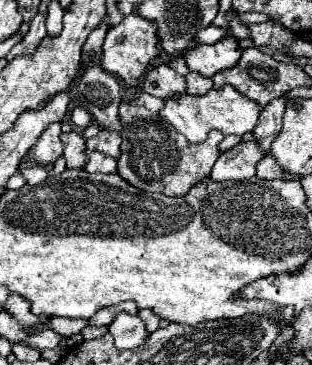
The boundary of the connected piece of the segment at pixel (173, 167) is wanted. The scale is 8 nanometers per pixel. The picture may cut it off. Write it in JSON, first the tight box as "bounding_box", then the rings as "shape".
{"bounding_box":[118,90,224,196],"shape":[[[140,90],[136,98],[124,98],[120,104],[120,122],[122,122],[122,156],[118,158],[118,174],[132,186],[146,192],[162,192],[166,196],[184,196],[200,178],[212,172],[214,162],[220,156],[218,144],[224,140],[224,134],[212,130],[208,138],[200,144],[188,144],[172,126],[162,122],[158,108],[164,106],[164,100],[146,94]]]}

